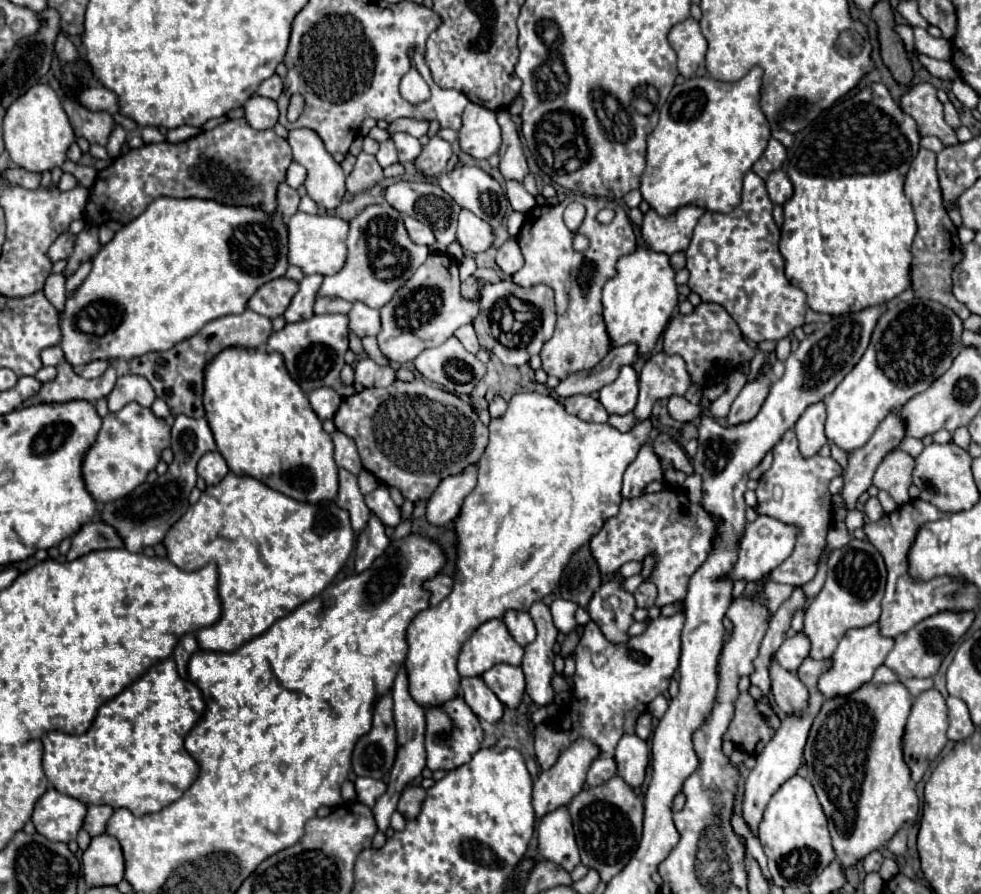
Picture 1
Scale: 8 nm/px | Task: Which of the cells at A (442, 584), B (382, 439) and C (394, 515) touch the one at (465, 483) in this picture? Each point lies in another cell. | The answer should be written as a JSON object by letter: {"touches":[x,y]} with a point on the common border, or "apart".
{"A":"apart","B":{"touches":[449,476]},"C":"apart"}

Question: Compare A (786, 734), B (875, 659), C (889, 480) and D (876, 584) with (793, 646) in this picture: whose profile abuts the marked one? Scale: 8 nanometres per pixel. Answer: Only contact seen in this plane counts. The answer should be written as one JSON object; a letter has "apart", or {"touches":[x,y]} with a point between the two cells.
{"A":{"touches":[800,664]},"B":"apart","C":"apart","D":{"touches":[809,641]}}

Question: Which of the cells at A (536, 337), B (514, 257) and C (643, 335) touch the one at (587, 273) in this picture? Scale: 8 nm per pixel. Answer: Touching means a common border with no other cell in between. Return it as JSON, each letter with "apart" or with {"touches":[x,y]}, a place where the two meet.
{"A":{"touches":[554,302]},"B":{"touches":[522,256]},"C":{"touches":[601,295]}}

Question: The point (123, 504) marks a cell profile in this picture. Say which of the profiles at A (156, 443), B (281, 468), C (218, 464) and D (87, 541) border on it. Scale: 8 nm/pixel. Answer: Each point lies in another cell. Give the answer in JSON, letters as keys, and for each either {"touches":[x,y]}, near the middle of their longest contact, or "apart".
{"A":{"touches":[123,496]},"B":{"touches":[212,433]},"C":{"touches":[200,459]},"D":{"touches":[116,531]}}

